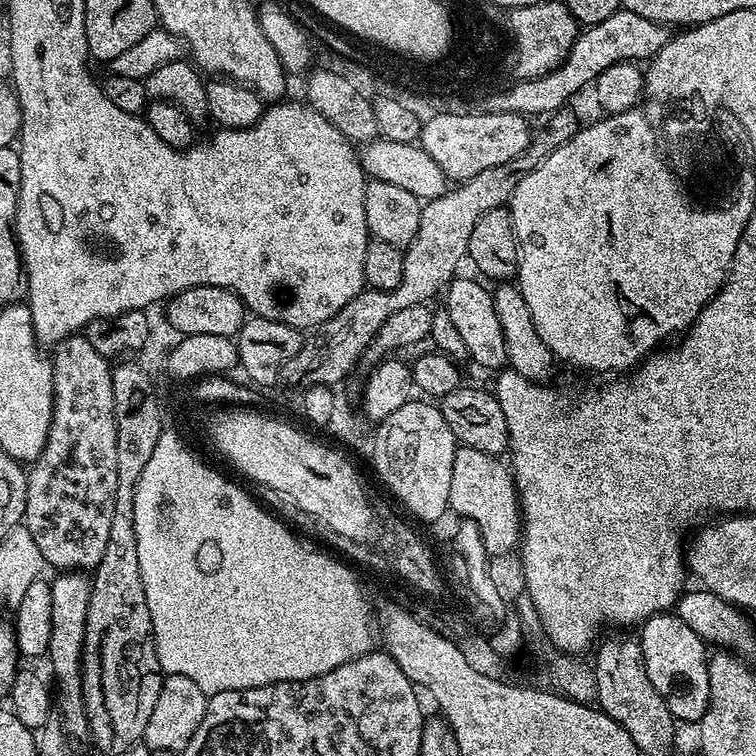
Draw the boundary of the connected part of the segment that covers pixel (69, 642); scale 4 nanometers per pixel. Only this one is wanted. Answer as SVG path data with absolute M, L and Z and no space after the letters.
M64 570L57 580L51 581L53 592L53 629L46 655L52 663L52 672L56 675L54 692L58 697L58 716L69 737L87 737L89 735L87 712L83 702L83 678L81 660L83 658L84 635L86 634L87 607L90 606L92 581L83 571Z

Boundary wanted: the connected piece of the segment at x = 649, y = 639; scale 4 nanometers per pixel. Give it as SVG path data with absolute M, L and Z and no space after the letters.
M672 610L657 612L639 625L638 632L646 674L650 674L654 690L662 694L662 702L666 702L672 717L677 722L699 722L710 702L709 645L704 643L701 636L694 634L694 630L690 630L690 626L686 626L686 622L682 622L682 618Z

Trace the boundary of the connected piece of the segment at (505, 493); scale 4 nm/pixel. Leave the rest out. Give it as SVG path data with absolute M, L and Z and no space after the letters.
M457 447L454 456L453 477L450 480L449 509L478 526L483 545L491 557L502 556L517 549L522 535L519 496L511 469L486 450Z

